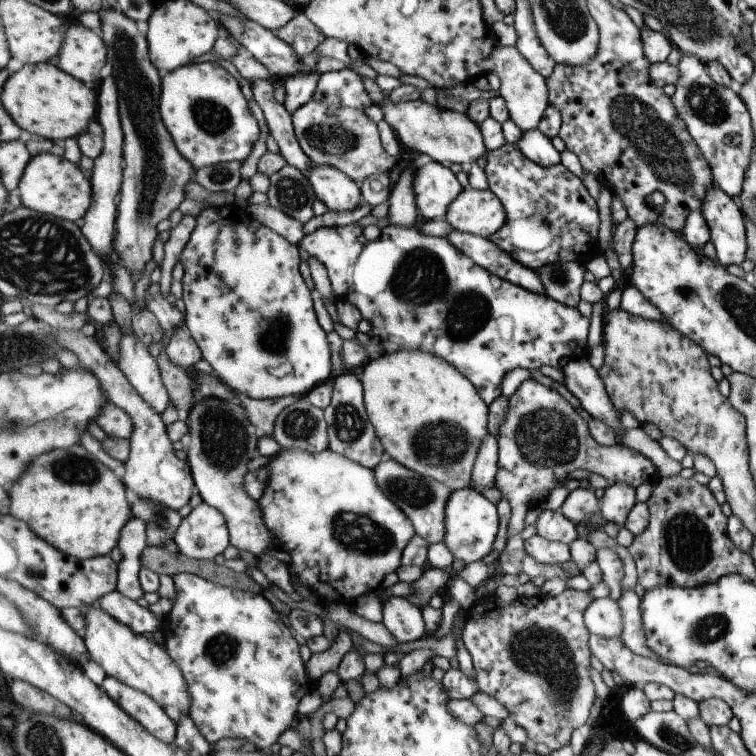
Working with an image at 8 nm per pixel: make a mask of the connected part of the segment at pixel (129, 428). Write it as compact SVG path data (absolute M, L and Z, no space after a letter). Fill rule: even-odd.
M111 401L99 412L96 424L107 437L113 438L129 440L135 430L131 415Z

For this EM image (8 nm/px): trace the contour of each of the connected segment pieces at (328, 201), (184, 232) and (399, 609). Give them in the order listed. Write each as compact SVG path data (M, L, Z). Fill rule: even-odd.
M313 166L308 172L316 198L333 212L351 211L363 199L360 184L331 166Z
M183 216L179 224L171 229L170 237L164 244L164 257L160 267L160 290L162 295L167 298L171 294L171 282L173 282L173 270L179 264L181 256L191 234L197 226L197 219L191 216Z
M396 593L390 594L384 603L384 621L382 622L397 642L415 642L426 634L427 626L422 609L411 600Z

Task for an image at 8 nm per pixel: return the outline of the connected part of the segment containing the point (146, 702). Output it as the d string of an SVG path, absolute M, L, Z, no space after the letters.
M107 677L102 688L132 716L138 720L153 736L167 744L173 744L178 735L175 724L162 705L157 704L146 692L133 688L117 678Z

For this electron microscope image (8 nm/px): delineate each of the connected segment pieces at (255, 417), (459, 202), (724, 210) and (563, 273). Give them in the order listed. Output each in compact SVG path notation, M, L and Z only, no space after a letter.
M234 391L234 393L237 399L239 399L239 402L241 402L241 406L247 410L259 438L263 438L263 436L273 437L279 414L290 404L301 400L302 397L302 395L283 396L283 398L275 398L275 400L261 400L251 398L247 394L241 394L241 392Z
M466 187L445 216L453 229L490 238L507 224L502 200L491 190Z
M712 181L699 210L707 224L709 240L714 246L713 259L724 268L739 266L746 258L746 228L739 208L731 200L733 198L719 190Z
M555 262L538 270L547 288L547 295L567 306L577 308L581 302L581 286L587 276L587 268L577 262Z

